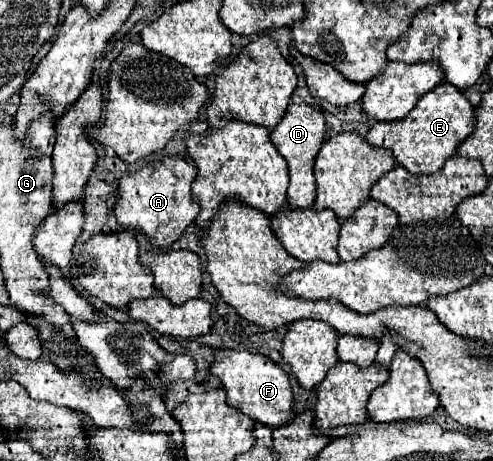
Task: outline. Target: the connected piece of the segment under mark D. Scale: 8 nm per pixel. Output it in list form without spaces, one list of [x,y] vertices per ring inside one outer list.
[[[290,103],[282,121],[272,129],[270,139],[288,163],[288,175],[290,175],[288,201],[286,201],[288,207],[312,207],[314,197],[316,197],[316,183],[314,183],[314,173],[312,173],[314,159],[316,159],[316,155],[318,155],[318,151],[326,139],[324,115],[318,109],[314,109],[312,105]]]

